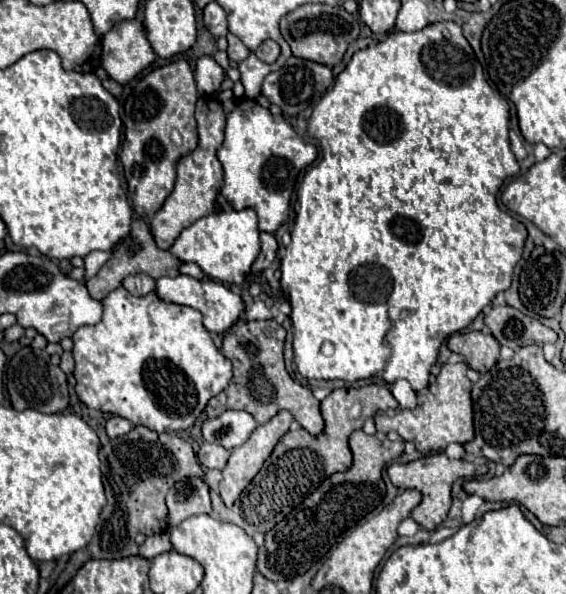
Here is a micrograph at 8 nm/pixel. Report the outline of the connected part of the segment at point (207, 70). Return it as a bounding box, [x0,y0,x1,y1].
[195,56,225,96]

